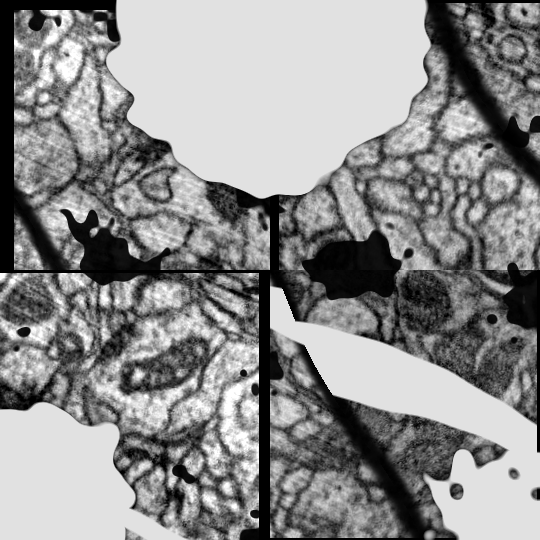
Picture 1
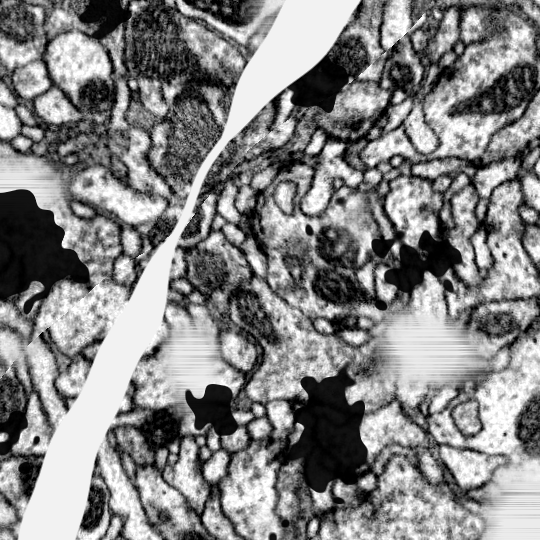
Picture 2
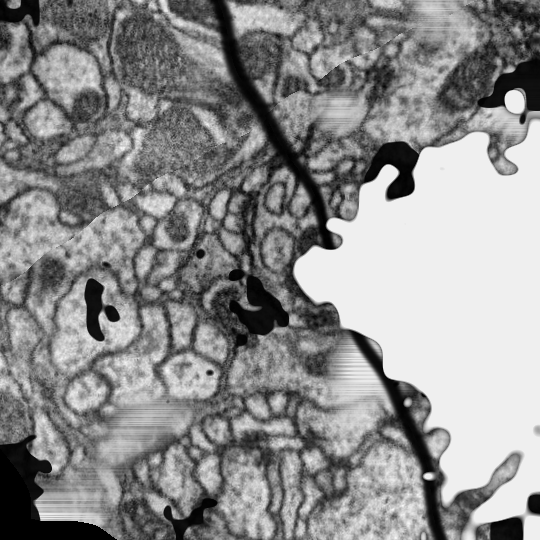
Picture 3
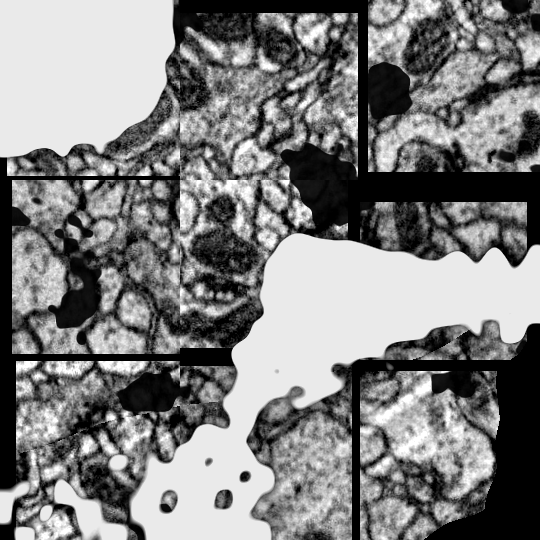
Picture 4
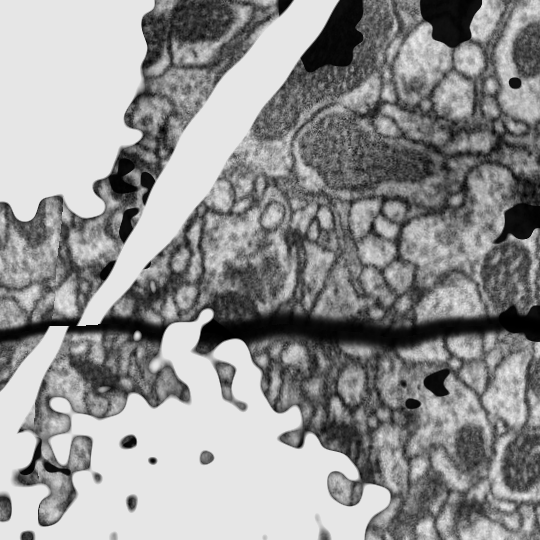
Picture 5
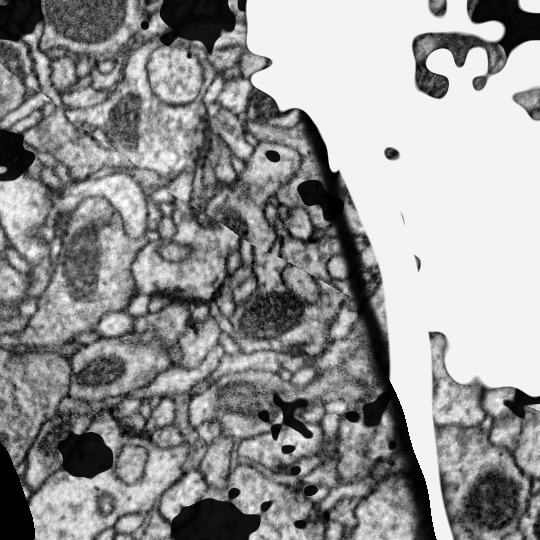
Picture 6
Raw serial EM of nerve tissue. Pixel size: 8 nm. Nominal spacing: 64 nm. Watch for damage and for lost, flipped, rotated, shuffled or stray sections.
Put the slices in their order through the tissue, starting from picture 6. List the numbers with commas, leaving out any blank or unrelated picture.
6, 5, 4, 3, 2, 1

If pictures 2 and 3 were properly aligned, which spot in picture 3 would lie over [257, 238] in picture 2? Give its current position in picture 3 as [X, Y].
[247, 239]

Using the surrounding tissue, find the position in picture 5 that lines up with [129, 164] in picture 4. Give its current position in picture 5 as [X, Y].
[340, 203]

